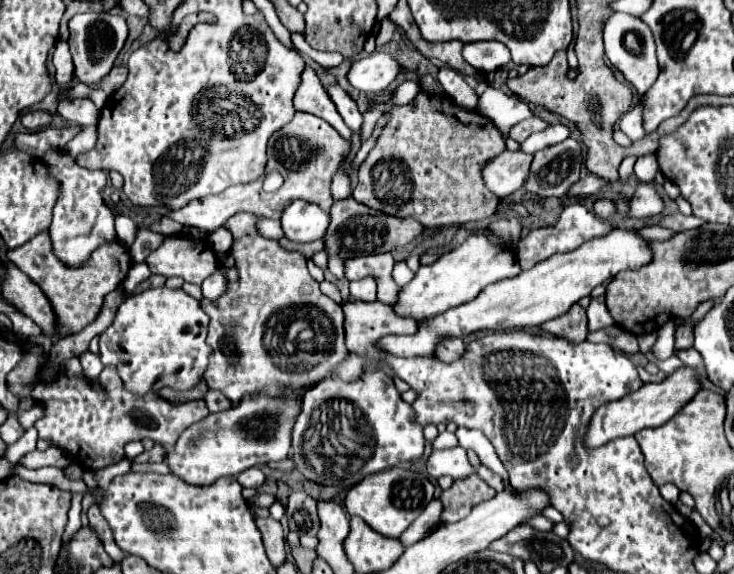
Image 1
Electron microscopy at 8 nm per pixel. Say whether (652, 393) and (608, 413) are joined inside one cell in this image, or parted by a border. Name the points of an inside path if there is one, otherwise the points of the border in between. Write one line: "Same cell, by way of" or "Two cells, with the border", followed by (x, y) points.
Same cell, by way of (637, 409)

